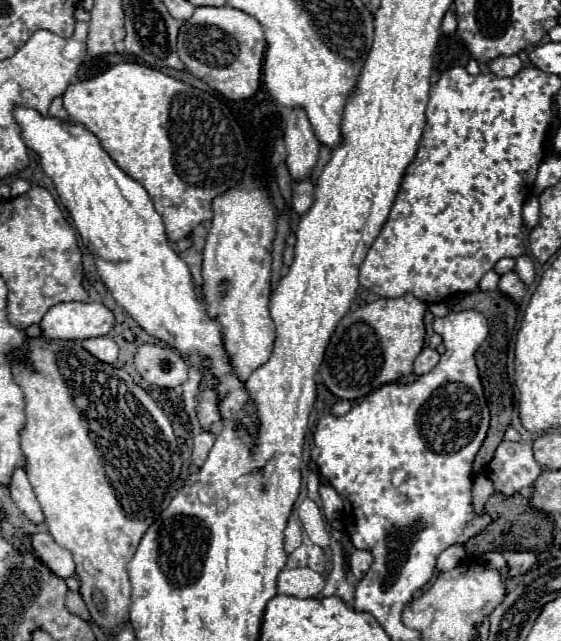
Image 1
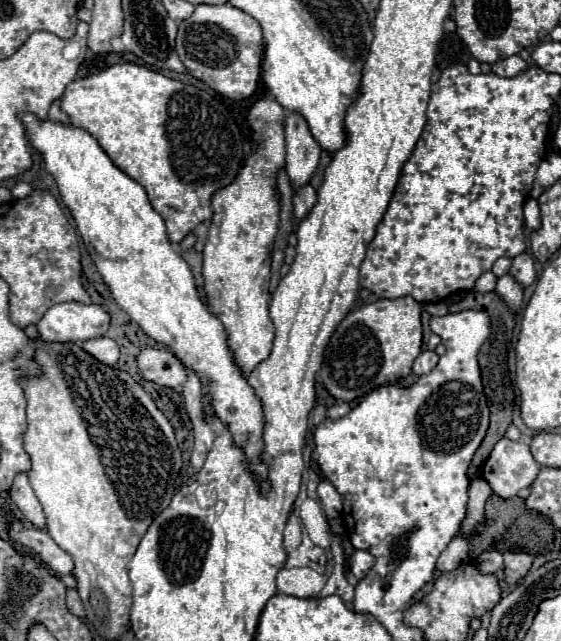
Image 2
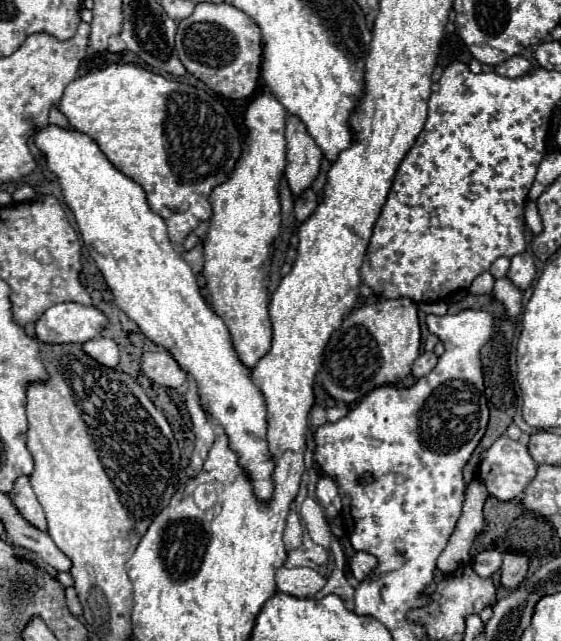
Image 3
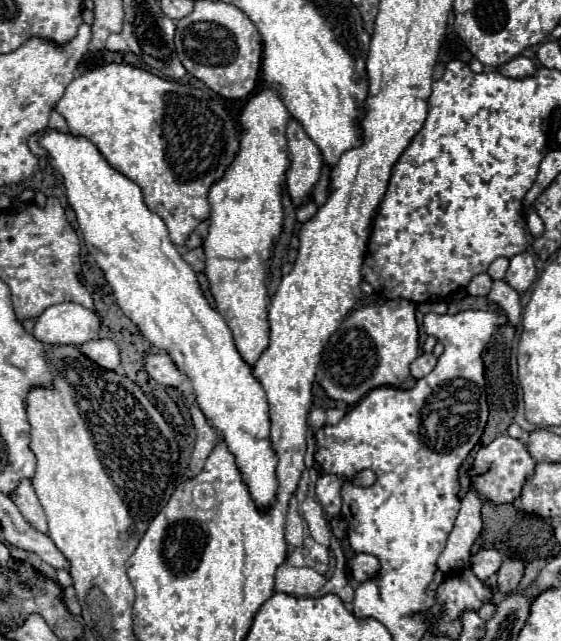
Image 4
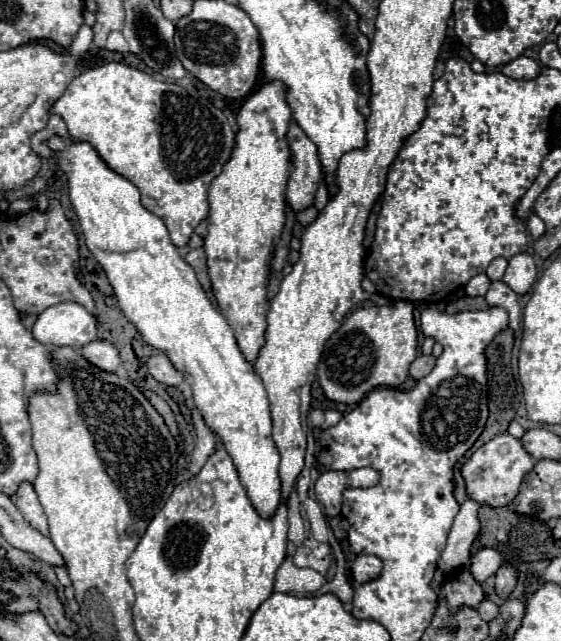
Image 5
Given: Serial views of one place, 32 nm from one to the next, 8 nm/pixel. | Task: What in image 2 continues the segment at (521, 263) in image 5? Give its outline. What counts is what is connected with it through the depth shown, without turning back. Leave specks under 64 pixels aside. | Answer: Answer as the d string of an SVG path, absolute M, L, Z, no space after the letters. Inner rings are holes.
M530 254L516 256L516 258L514 258L514 264L512 264L512 268L510 268L510 274L512 274L522 286L530 286L530 284L534 282L534 278L536 278L532 256L530 256Z

